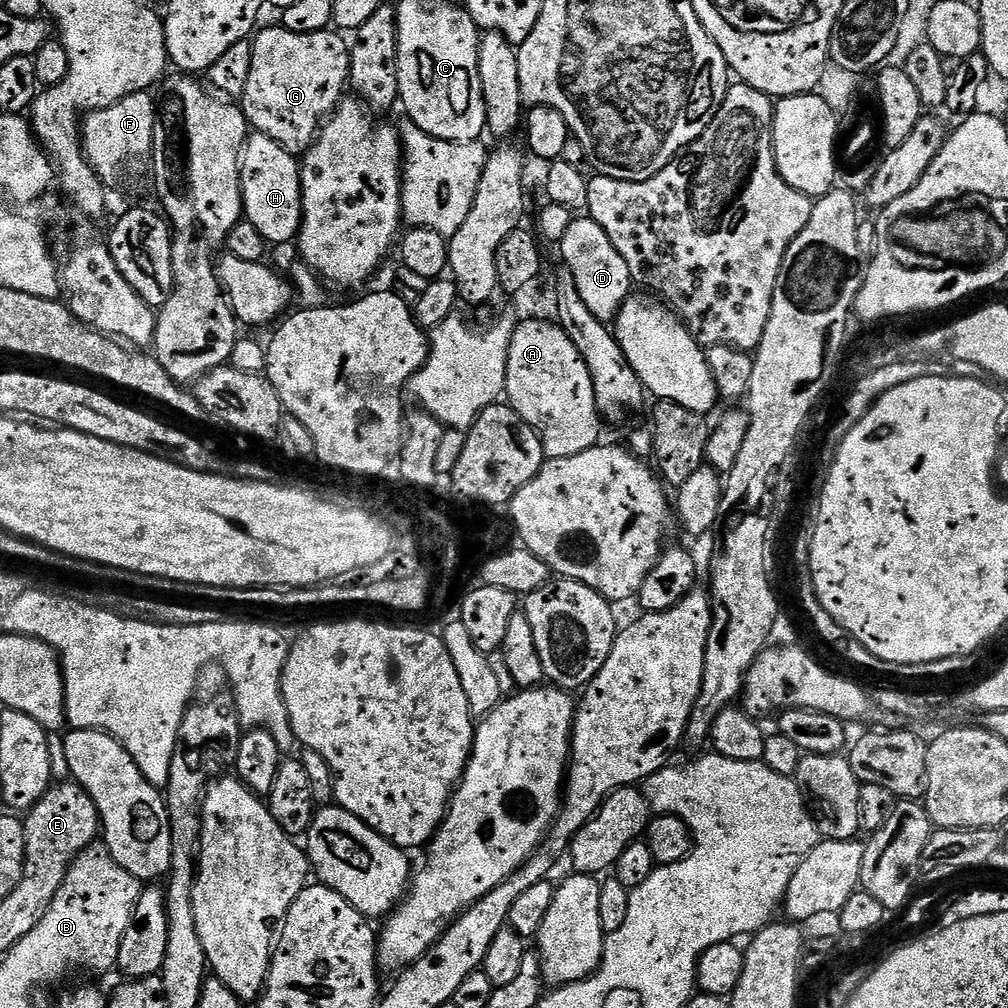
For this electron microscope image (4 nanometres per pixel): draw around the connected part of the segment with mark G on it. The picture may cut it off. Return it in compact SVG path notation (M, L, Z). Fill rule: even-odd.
M282 26L262 28L251 37L250 78L246 78L246 90L242 97L244 116L255 131L266 134L266 138L274 138L278 146L293 154L303 154L308 151L328 117L336 111L341 100L345 99L346 89L350 84L349 41L336 30L294 34Z

